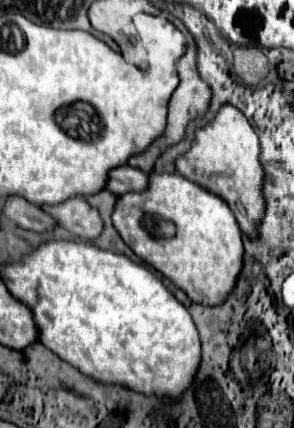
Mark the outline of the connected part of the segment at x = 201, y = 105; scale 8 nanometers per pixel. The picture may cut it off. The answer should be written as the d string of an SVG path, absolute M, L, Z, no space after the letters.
M188 48L188 52L180 58L178 62L178 76L180 76L180 86L176 88L176 92L172 94L172 100L170 100L170 108L168 108L168 126L166 126L166 134L162 138L158 138L146 152L130 158L128 164L132 164L134 168L140 168L144 172L152 172L154 168L154 162L158 160L158 156L162 156L170 146L178 144L184 140L186 136L186 126L190 120L196 120L200 116L204 116L208 112L208 106L210 106L210 100L212 100L212 90L210 86L200 78L198 74L198 68L196 68L196 48Z

